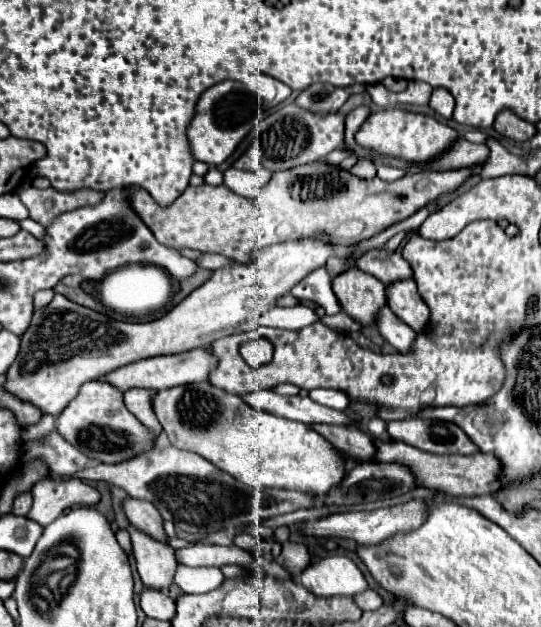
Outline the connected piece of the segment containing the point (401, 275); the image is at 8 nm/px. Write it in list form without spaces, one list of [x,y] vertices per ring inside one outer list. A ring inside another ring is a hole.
[[[380,248],[366,252],[356,262],[356,268],[360,268],[362,272],[370,272],[372,276],[376,276],[386,286],[392,282],[398,282],[398,280],[410,280],[412,278],[412,268],[402,258],[400,252],[386,252]]]

